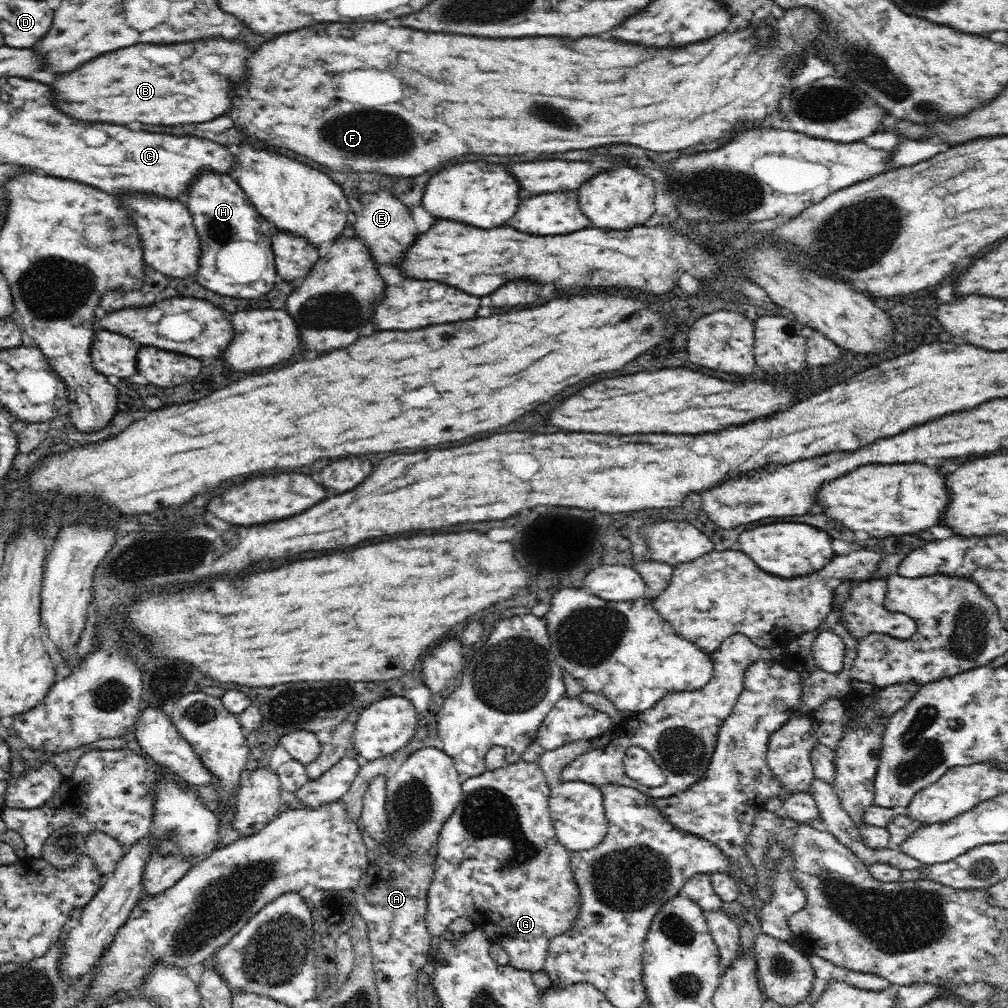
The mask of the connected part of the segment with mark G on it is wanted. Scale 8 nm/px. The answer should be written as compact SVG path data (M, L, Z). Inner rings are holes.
M523 759L506 764L496 770L486 769L480 776L469 777L461 787L460 802L454 808L450 818L446 819L444 826L439 832L437 842L437 857L435 858L435 874L433 875L432 884L428 890L426 898L426 921L427 930L434 939L440 940L440 937L448 931L449 924L460 916L468 916L473 920L474 928L480 929L491 939L492 944L501 944L508 953L509 965L518 970L538 971L543 970L545 964L550 938L565 934L574 922L578 920L580 912L580 901L578 901L578 883L574 881L574 873L570 868L569 850L560 842L555 833L555 828L549 811L549 798L552 794L551 787L548 785L543 770L537 761L526 762Z

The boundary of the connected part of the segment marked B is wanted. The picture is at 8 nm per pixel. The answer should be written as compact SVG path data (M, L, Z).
M198 40L198 42L184 42L184 44L138 44L128 46L122 50L114 50L110 54L102 54L74 72L56 76L54 80L54 94L58 94L58 108L62 112L74 116L76 120L88 122L114 122L114 124L128 124L132 120L144 124L186 124L186 122L208 122L214 120L230 110L232 98L230 88L246 78L246 58L250 50L240 40Z

